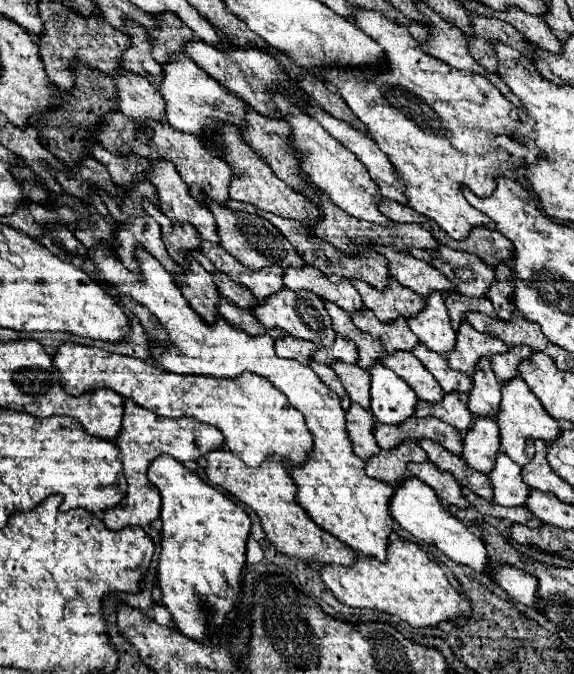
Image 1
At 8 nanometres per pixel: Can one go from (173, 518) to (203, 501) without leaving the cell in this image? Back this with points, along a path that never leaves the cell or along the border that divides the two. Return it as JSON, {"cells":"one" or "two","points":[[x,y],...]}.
{"cells":"one","points":[[175,522]]}

